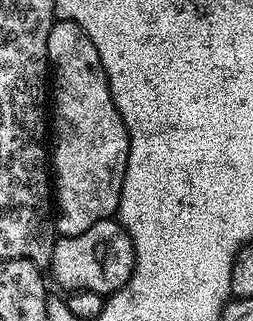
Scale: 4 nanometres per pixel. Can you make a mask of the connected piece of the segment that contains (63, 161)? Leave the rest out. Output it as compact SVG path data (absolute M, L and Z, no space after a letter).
M72 19L53 22L48 38L50 68L50 171L54 176L54 222L57 236L86 233L90 225L113 218L122 197L120 159L128 159L128 130L114 105L108 74L102 69L94 41Z

